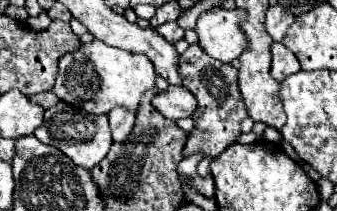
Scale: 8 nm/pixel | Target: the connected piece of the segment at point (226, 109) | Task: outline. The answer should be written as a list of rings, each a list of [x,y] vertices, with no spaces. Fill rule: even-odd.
[[[195,43],[181,55],[179,75],[183,77],[183,87],[187,87],[197,97],[197,109],[191,115],[195,127],[193,133],[187,135],[187,145],[183,147],[183,155],[189,157],[191,153],[203,153],[203,157],[217,157],[237,141],[237,137],[241,135],[239,125],[247,117],[247,109],[237,87],[237,69],[233,69],[227,63],[219,63],[211,59]]]

